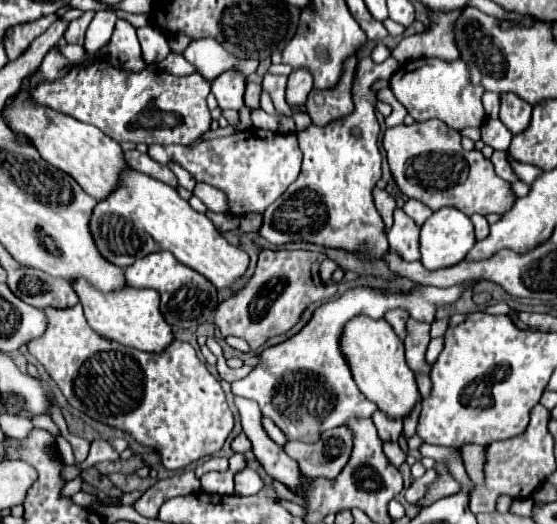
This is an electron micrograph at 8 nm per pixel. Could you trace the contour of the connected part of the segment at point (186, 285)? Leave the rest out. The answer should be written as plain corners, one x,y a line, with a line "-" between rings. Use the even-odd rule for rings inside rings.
154,252
124,270
126,282
134,288
152,288
160,294
160,310
170,326
182,328
196,328
198,324
206,322
216,308
216,288
192,268
180,264
172,252

